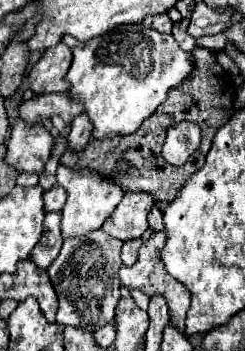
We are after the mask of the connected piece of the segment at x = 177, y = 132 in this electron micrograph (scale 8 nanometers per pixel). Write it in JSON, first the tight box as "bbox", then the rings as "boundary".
{"bbox":[162,121,200,165],"boundary":[[[180,121],[172,125],[166,133],[166,143],[162,147],[162,157],[170,165],[184,165],[188,157],[200,147],[200,127],[190,121]]]}

